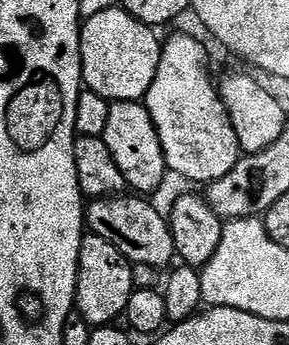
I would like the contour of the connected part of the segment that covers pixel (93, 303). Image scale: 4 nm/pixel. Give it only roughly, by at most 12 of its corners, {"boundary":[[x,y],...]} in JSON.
{"boundary":[[82,236],[77,314],[91,328],[125,316],[134,268],[104,237]]}

